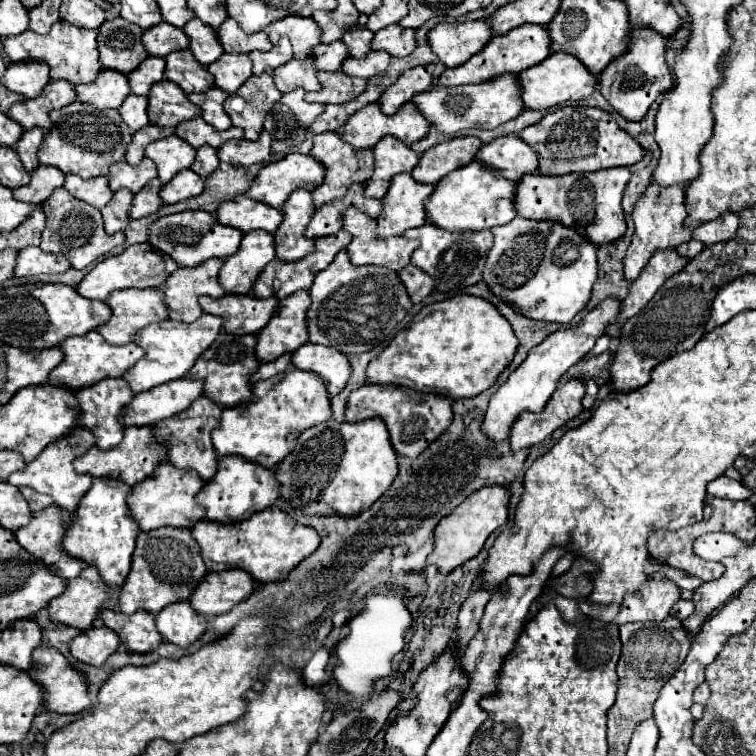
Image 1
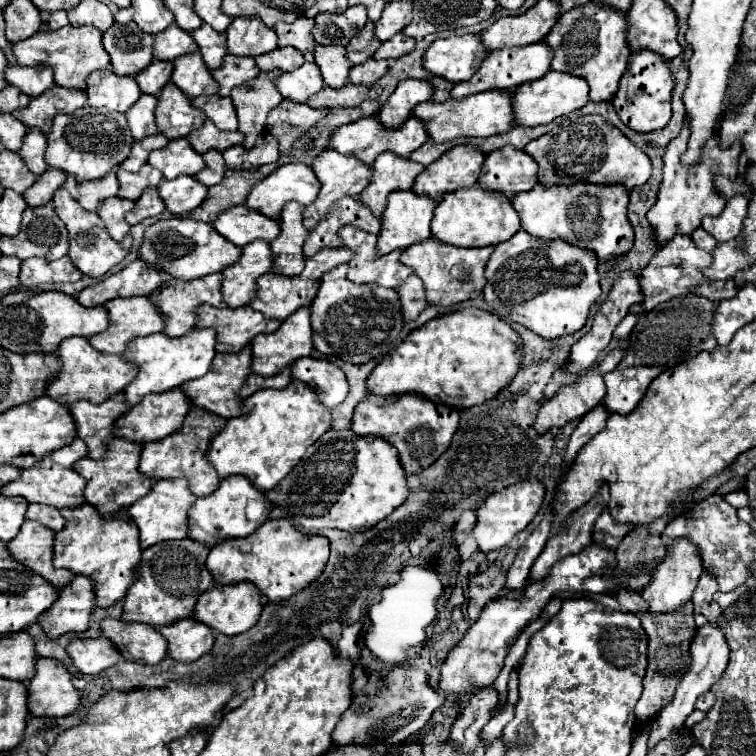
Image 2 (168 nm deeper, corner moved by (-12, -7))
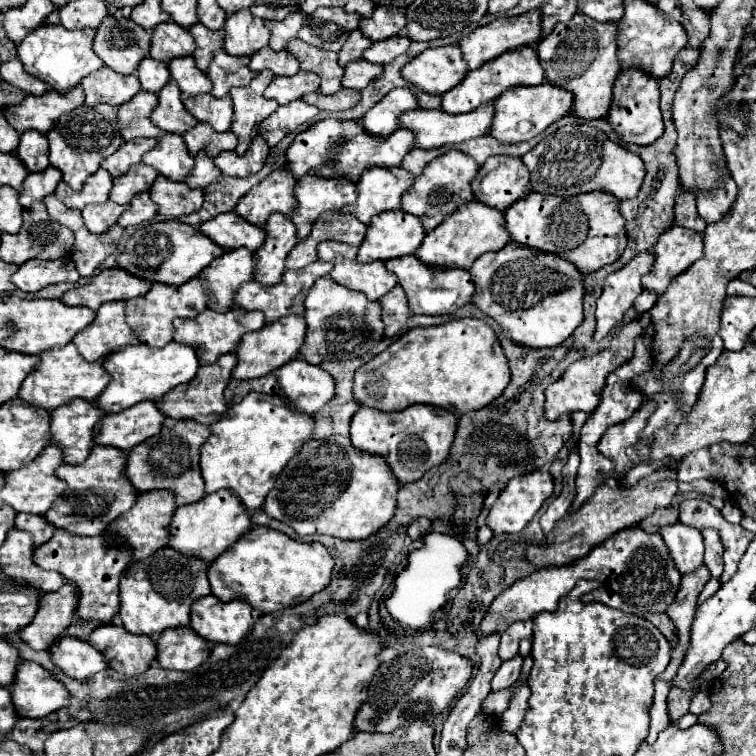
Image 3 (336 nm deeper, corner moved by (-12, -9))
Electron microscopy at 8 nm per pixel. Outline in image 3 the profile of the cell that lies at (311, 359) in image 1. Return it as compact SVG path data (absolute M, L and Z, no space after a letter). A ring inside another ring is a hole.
M294 358L274 370L282 396L288 404L308 416L316 414L334 396L334 378L320 366Z

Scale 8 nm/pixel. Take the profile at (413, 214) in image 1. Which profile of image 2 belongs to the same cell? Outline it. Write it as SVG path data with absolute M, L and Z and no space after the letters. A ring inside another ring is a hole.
M396 190L388 196L388 206L382 216L382 228L378 234L378 252L388 254L392 250L404 250L408 244L416 244L420 240L430 238L430 220L436 202L424 194L416 194L412 190Z

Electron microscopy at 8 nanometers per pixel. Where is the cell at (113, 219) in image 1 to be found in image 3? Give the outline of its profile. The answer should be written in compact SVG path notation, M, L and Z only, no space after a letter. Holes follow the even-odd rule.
M112 200L104 202L104 204L90 204L82 210L84 216L84 224L92 234L102 234L104 230L108 230L108 226L116 224L116 220L120 218L122 212L126 212L128 206L120 206Z

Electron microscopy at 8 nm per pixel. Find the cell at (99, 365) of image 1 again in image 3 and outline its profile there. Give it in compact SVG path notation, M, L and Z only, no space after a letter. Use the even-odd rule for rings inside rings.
M70 342L66 346L56 346L50 350L44 350L38 356L38 364L36 370L32 370L32 374L26 376L26 380L22 382L20 388L20 398L32 406L44 408L44 410L54 410L58 406L62 406L64 402L70 402L72 398L82 398L88 402L94 402L98 398L98 394L102 394L102 390L108 386L110 378L108 372L102 368L102 362L84 362L84 358L80 358L80 352L76 350L76 346Z

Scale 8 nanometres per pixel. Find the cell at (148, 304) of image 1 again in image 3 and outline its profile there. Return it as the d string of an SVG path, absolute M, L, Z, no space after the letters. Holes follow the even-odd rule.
M108 302L96 310L96 318L90 326L74 336L74 344L84 360L98 362L122 346L136 344L130 326L124 316L124 302Z

